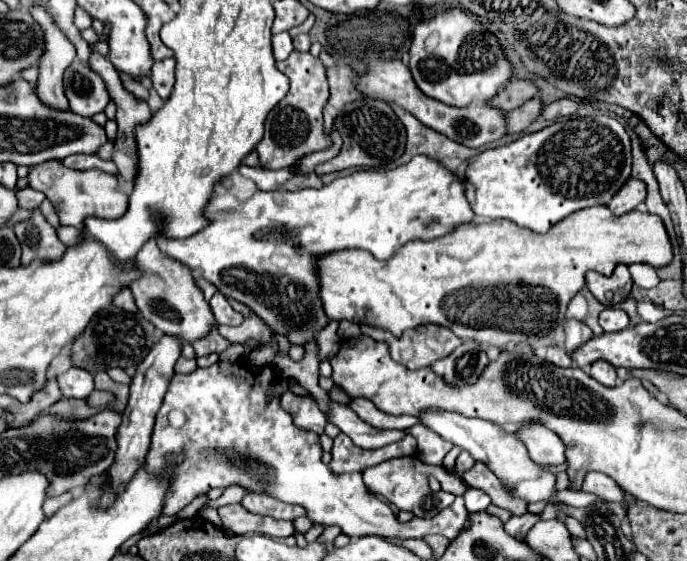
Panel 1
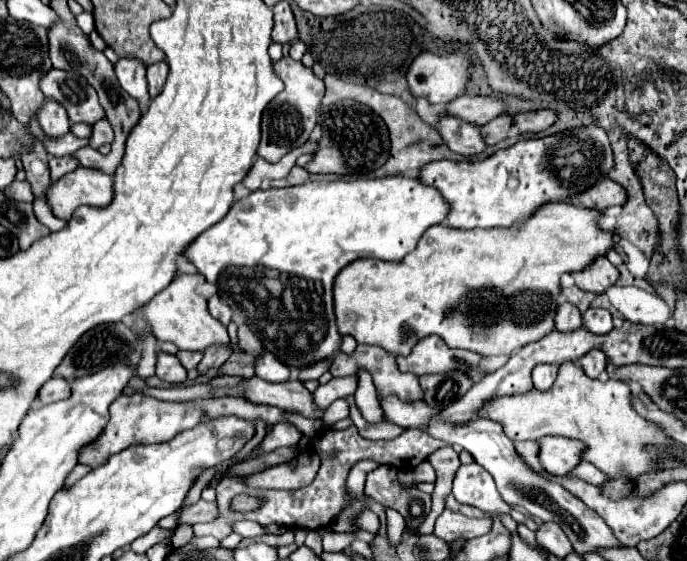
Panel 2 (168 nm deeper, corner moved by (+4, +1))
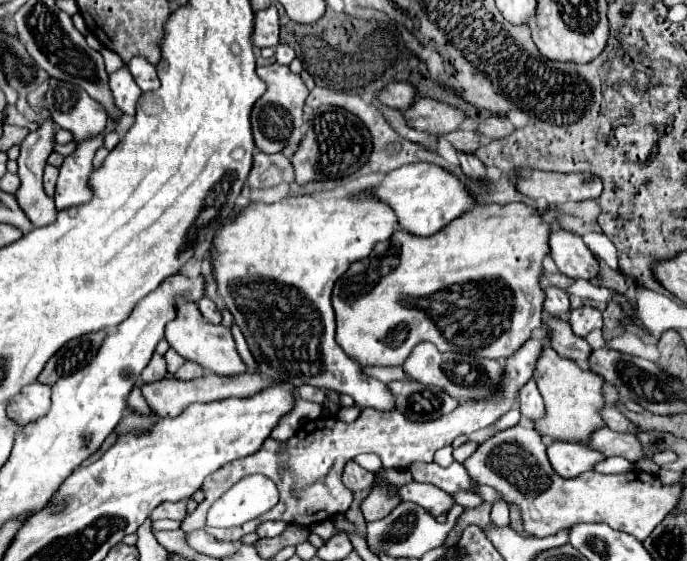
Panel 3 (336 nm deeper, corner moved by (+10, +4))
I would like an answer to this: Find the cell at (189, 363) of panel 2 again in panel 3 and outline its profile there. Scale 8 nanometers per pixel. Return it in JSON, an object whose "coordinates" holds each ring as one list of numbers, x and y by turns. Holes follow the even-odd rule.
{"coordinates":[[169,349,169,351,165,353,165,361,167,361,167,373,169,373,169,375,173,375,173,373,185,363,185,359,183,359,177,351,173,351,173,349]]}

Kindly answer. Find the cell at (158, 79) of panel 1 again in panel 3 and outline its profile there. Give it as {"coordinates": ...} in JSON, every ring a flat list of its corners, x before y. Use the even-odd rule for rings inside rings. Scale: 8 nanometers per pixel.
{"coordinates":[[133,57,127,63,127,69,131,71,135,83,141,87,141,91,155,91,159,87,159,79,157,79,157,69,145,59,145,57]]}

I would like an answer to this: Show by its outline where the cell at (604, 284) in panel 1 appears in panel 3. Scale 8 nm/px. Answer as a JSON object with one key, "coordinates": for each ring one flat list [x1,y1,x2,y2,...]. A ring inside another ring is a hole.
{"coordinates":[[553,229,549,235,549,255,557,269,573,279,593,279,599,273,599,263,583,239,565,229]]}

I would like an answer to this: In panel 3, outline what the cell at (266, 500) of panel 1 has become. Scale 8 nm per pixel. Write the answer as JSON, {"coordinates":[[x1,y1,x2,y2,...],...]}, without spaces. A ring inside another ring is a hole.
{"coordinates":[[547,337,545,339,529,339,515,355,511,355,505,361,505,365,507,365,505,375,503,375,503,381,499,385,499,393,495,395,495,399,461,403,455,411,451,411,449,415,439,417,435,421,415,423,397,411,379,413,377,409,363,409,361,415,357,417,357,421,353,421,353,423,343,423,339,417,327,415,321,419,307,421,289,441,283,441,283,443,275,441,275,439,265,441,257,453,253,453,241,461,223,465,221,469,217,469,203,481,201,491,205,493,205,499,203,499,203,503,197,505,195,513,183,521,181,529,193,531,193,529,205,527,205,515,207,515,209,507,217,501,217,497,221,497,231,485,235,485,245,475,255,475,255,473,269,477,277,485,279,503,271,511,267,511,261,519,249,521,241,527,207,529,213,537,217,537,221,541,239,541,243,535,255,533,257,527,265,521,279,519,285,523,309,527,309,525,331,519,339,511,347,511,353,501,353,493,341,483,341,473,343,473,343,467,347,461,351,461,359,453,375,453,381,457,383,467,395,467,395,469,405,469,415,461,425,461,425,463,433,461,435,451,445,445,451,445,457,435,471,435,483,427,489,427,511,409,511,405,517,397,517,391,531,379,535,363,537,363,541,349,545,345,549,345]]}

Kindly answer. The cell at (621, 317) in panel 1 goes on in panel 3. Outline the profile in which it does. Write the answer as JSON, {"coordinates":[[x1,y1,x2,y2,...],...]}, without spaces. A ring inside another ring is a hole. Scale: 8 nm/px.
{"coordinates":[[579,307,575,311,569,313,569,323,573,327,573,333,579,337,585,337,591,329,601,329,603,327,603,319,601,319,601,311,593,309,593,307]]}

